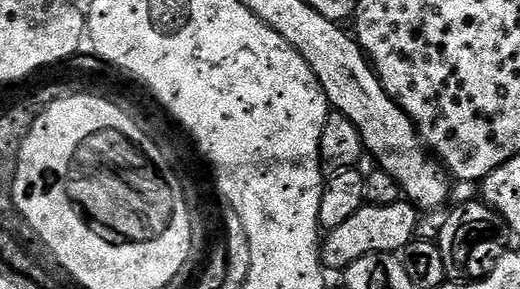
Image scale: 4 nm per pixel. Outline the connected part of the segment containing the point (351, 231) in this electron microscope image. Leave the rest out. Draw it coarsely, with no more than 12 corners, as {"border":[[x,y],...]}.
{"border":[[407,201],[365,206],[327,232],[322,262],[343,272],[414,239]]}

